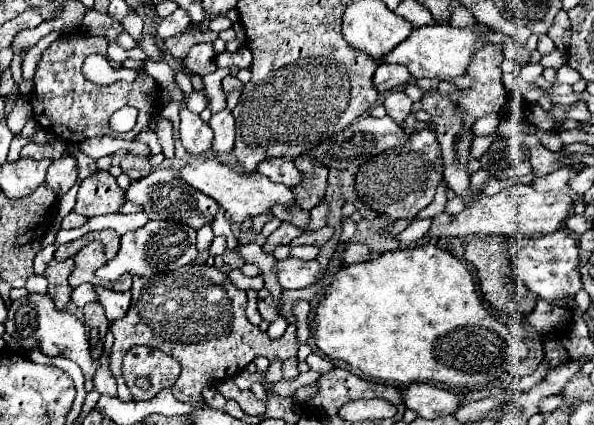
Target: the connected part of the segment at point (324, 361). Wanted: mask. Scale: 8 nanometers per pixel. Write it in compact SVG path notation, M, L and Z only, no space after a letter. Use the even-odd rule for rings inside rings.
M311 354L309 358L307 358L307 364L309 364L309 368L311 370L315 370L315 372L329 372L331 368L333 368L333 364L331 364L331 360L329 358L325 358L325 356L315 356L315 354Z

